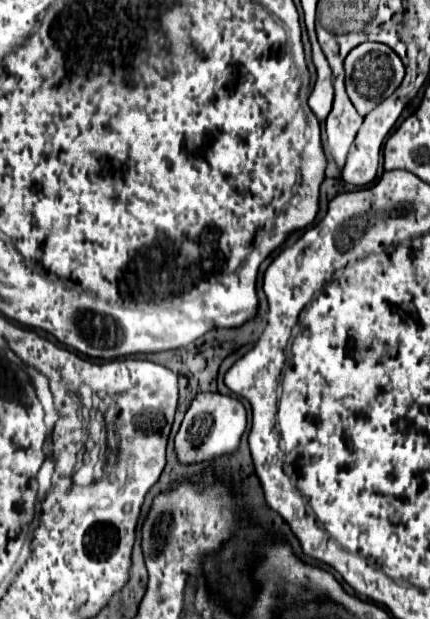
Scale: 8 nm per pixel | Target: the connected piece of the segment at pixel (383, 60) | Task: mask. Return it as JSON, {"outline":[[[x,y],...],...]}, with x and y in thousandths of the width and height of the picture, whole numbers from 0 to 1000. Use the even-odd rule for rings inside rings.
{"outline":[[[844,68],[830,78],[812,84],[802,94],[802,139],[807,152],[826,171],[826,178],[849,187],[858,178],[867,178],[886,162],[909,155],[928,136],[937,132],[942,123],[942,107],[933,94],[895,71],[881,68]]]}

